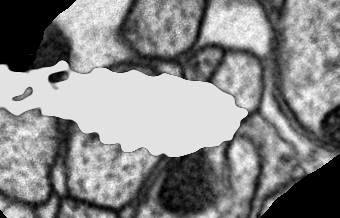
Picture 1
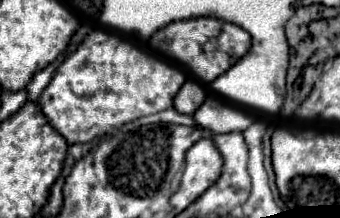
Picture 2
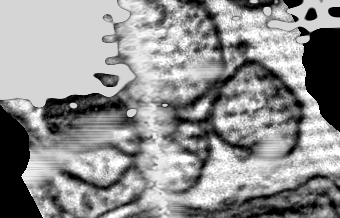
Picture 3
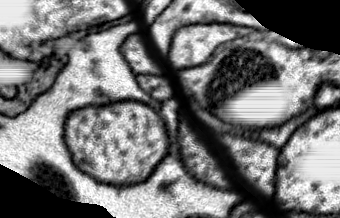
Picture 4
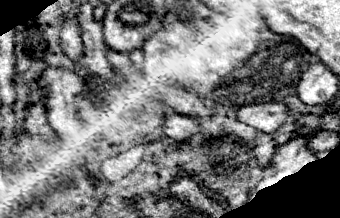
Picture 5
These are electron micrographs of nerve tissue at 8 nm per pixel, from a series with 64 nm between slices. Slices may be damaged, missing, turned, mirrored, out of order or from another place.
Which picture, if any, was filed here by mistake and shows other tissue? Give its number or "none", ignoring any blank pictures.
5

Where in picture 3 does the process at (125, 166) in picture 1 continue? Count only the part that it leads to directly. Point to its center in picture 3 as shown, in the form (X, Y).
(165, 44)

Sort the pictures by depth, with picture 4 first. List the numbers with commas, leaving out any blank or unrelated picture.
4, 3, 2, 1

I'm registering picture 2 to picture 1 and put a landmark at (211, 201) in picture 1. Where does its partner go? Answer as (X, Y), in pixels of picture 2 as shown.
(144, 191)

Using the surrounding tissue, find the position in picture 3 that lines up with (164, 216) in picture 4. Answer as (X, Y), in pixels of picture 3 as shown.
(252, 22)

